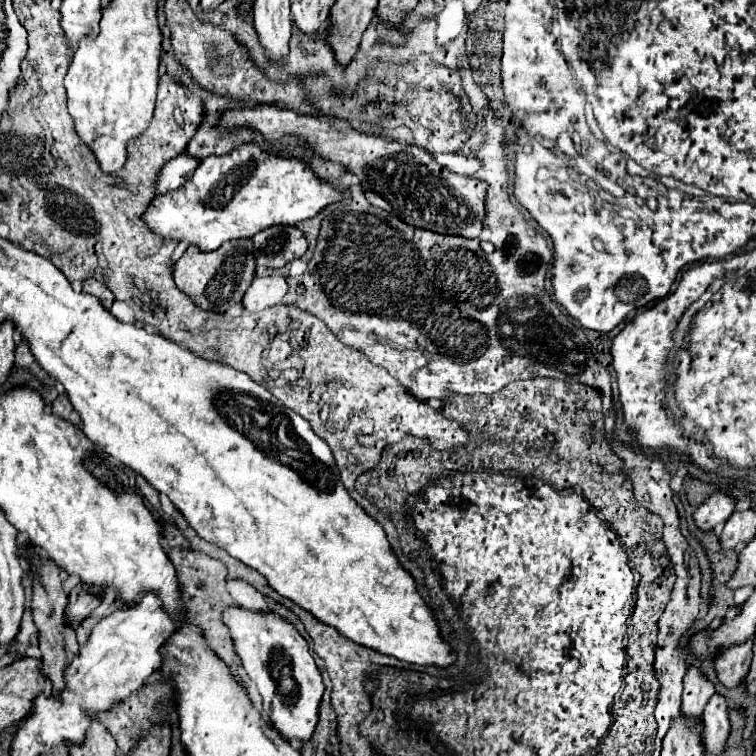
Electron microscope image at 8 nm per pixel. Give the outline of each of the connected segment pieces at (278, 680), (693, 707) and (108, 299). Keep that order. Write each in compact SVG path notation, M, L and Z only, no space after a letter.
M232 606L232 608L224 610L224 624L228 624L228 630L232 632L232 640L236 644L238 656L242 658L242 666L244 666L246 674L258 686L258 692L264 702L264 712L270 716L272 724L278 728L278 732L284 738L308 740L318 722L318 704L324 694L324 682L322 682L320 670L314 664L308 642L286 618L282 618L274 612L252 612L252 610L246 610L240 606Z
M688 668L684 676L684 694L682 694L682 714L688 720L702 722L702 712L714 694L714 686L700 674L698 668Z
M88 278L88 280L84 280L84 282L82 282L82 290L84 290L84 292L88 292L88 294L92 294L92 296L96 296L104 306L110 306L110 304L112 304L112 300L114 300L112 292L110 292L102 282L92 280L92 278Z

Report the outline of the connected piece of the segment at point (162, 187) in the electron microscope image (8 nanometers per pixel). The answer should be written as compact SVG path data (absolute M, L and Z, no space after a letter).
M180 154L180 156L168 160L168 164L164 164L164 168L160 168L160 172L156 176L156 186L154 186L156 196L162 196L164 192L172 192L178 186L182 186L192 176L198 162L200 160L186 156L186 154Z

